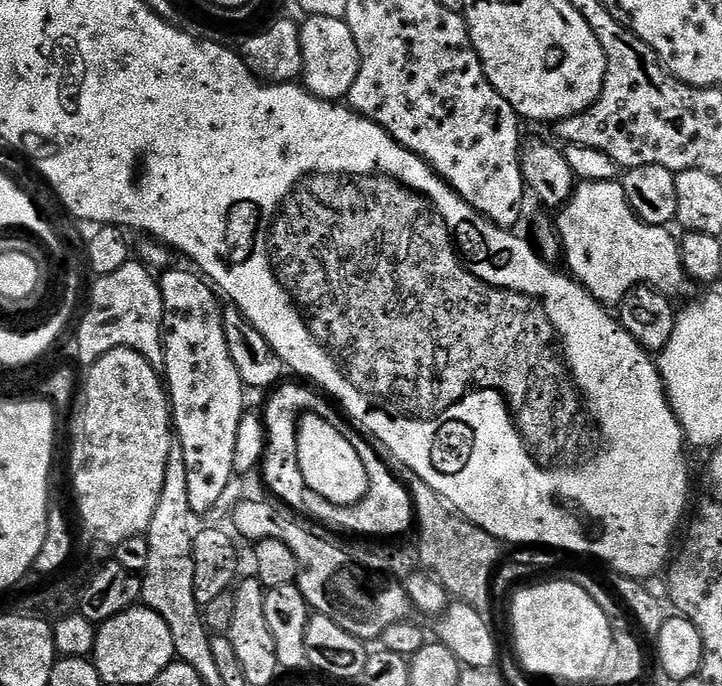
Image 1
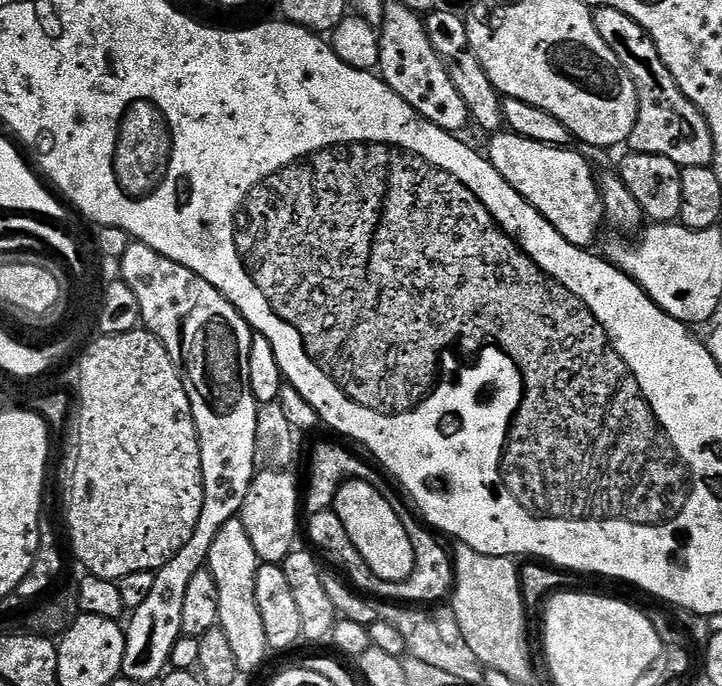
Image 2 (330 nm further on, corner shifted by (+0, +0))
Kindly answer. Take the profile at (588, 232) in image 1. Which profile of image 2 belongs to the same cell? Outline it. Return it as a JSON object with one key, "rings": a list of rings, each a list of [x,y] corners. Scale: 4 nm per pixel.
{"rings":[[[501,130],[491,137],[486,151],[486,160],[498,170],[501,180],[513,188],[532,210],[542,214],[566,242],[582,250],[591,249],[600,224],[605,223],[604,207],[598,194],[596,172],[580,152],[571,152],[571,147],[555,148],[542,142],[530,142],[518,134]]]}

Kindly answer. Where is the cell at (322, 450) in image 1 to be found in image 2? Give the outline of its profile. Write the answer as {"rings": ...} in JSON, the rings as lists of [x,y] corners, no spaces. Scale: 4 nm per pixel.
{"rings":[[[348,480],[338,490],[331,511],[342,518],[342,526],[346,526],[346,534],[350,534],[350,542],[366,558],[366,566],[374,570],[376,580],[398,583],[407,580],[415,570],[414,548],[410,537],[395,512],[395,503],[383,496],[380,489],[365,480]]]}

